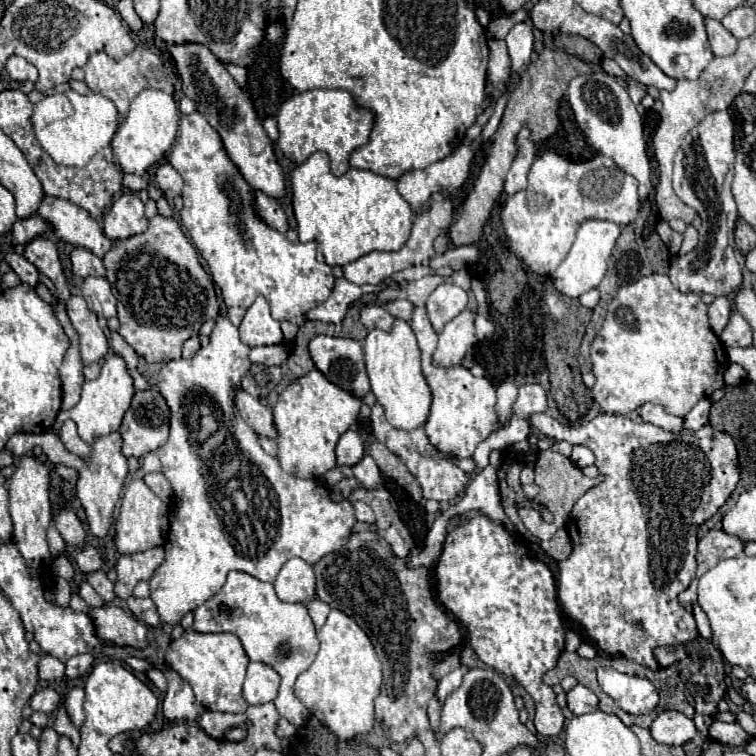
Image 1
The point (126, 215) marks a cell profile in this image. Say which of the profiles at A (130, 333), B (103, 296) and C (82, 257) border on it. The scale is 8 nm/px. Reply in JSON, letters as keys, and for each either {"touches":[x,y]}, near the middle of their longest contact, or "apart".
{"A":{"touches":[135,234]},"B":"apart","C":"apart"}

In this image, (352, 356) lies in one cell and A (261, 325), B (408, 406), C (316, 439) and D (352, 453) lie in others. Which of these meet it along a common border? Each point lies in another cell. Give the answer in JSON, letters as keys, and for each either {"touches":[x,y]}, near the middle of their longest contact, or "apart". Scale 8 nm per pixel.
{"A":"apart","B":{"touches":[365,367]},"C":{"touches":[336,384]},"D":"apart"}

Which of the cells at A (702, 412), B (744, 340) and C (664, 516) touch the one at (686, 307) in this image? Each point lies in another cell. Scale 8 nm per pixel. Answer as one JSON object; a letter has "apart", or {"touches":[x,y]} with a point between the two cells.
{"A":{"touches":[695,404]},"B":{"touches":[721,341]},"C":{"touches":[614,412]}}

